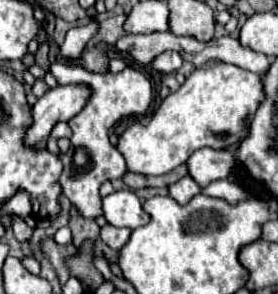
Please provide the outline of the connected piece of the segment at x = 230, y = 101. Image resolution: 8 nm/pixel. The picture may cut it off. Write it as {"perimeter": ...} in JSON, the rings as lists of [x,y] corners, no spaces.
{"perimeter":[[[216,62],[208,68],[194,70],[176,92],[162,100],[158,112],[152,114],[146,126],[128,126],[118,138],[116,148],[124,156],[128,172],[160,176],[184,164],[198,148],[210,146],[220,150],[244,138],[248,128],[242,126],[242,120],[252,118],[262,100],[262,78],[258,74],[242,70],[234,64]]]}

